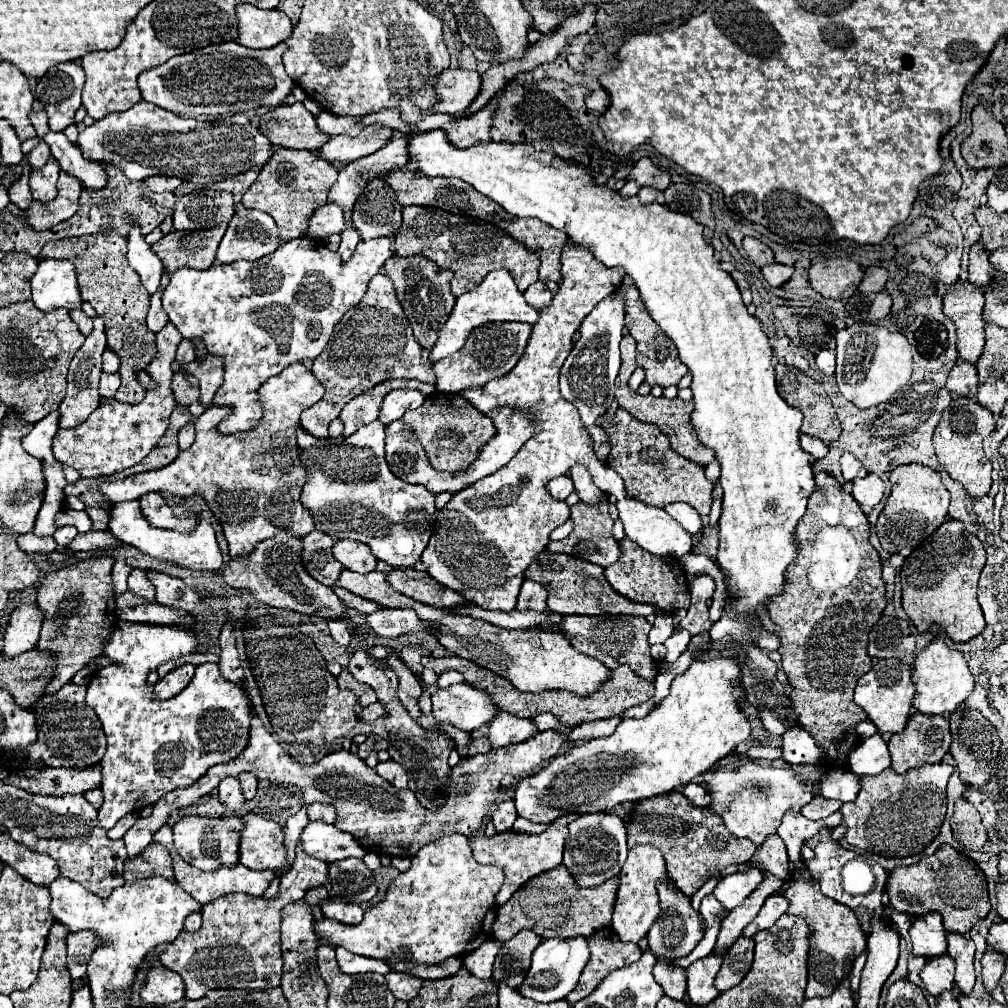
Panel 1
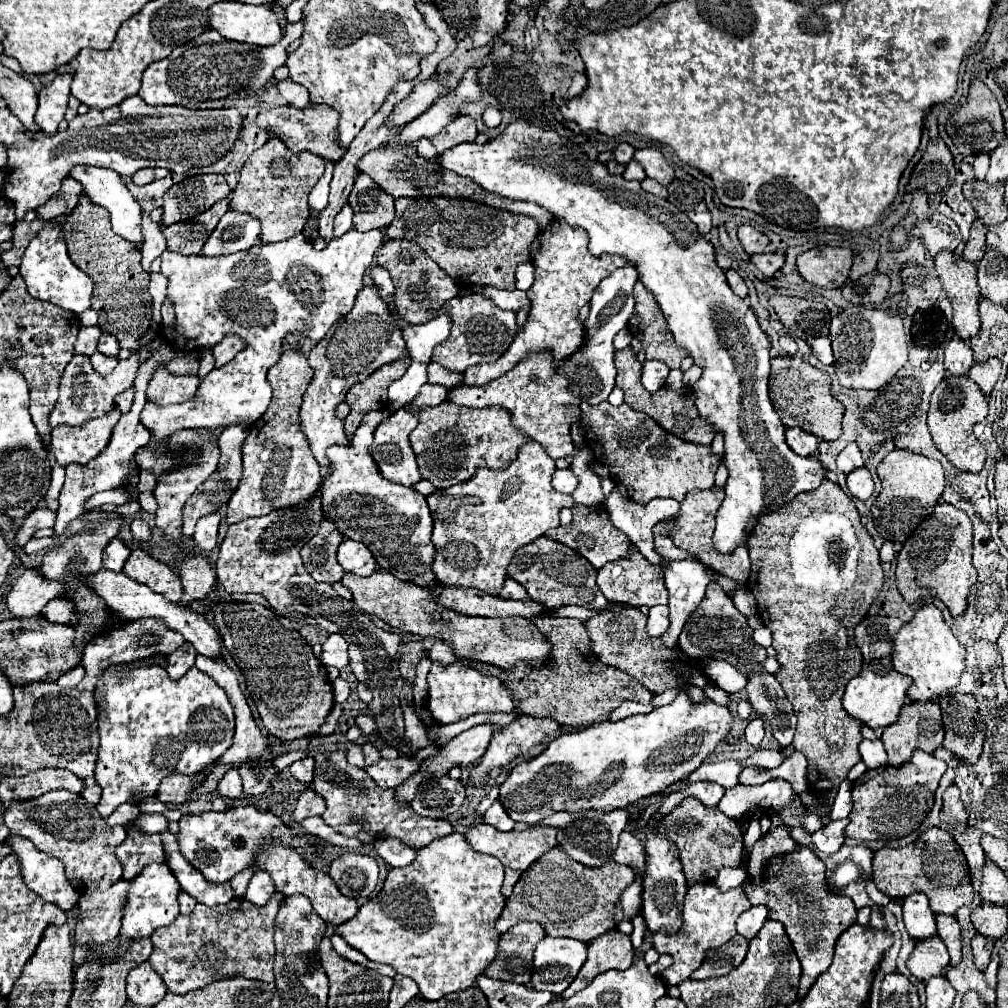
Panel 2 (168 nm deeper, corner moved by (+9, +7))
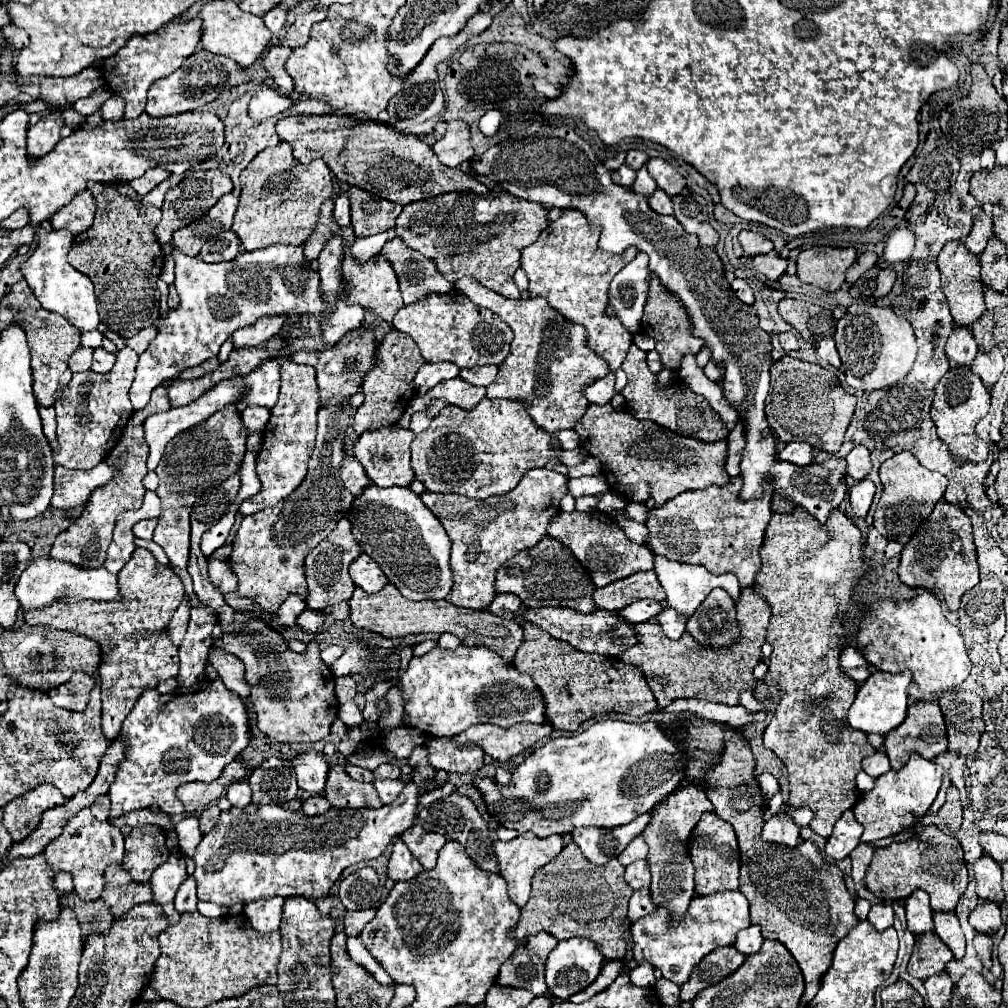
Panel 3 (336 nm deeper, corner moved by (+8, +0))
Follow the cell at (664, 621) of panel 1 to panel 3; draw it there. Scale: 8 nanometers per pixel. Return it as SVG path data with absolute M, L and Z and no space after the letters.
M666 608L666 612L662 612L662 616L658 616L658 622L660 622L664 634L670 640L678 640L684 634L684 630L686 630L688 618L678 614L678 612L674 612L672 608Z

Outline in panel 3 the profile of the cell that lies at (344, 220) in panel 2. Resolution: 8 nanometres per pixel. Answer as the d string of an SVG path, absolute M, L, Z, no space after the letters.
M340 194L336 198L336 208L334 208L334 218L340 226L350 226L350 204L348 204L348 196Z

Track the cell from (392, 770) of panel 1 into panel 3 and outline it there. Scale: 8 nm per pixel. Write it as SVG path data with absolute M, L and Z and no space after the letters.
M374 780L374 786L378 790L378 796L384 804L392 804L398 794L402 792L404 788L404 782L402 780Z

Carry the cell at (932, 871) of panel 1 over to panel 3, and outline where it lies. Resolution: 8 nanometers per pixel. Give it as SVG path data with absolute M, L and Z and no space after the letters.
M924 826L906 842L892 842L886 848L876 848L874 858L866 870L864 886L880 900L894 902L908 898L916 888L928 892L932 910L954 910L968 884L968 870L964 864L964 850L954 836L944 834L936 826Z

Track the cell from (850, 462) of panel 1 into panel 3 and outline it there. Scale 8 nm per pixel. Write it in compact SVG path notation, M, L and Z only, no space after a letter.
M856 446L848 456L848 476L862 480L870 474L872 470L872 462L870 462L870 450L864 446Z

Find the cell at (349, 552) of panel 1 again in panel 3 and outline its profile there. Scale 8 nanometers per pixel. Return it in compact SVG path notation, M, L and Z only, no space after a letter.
M362 554L358 560L354 560L354 564L350 564L350 576L352 576L354 584L358 588L366 590L368 594L382 590L388 584L388 578L382 572L382 568L366 554Z

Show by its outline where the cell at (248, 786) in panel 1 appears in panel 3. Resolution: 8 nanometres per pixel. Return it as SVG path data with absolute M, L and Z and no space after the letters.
M272 756L264 760L248 778L252 786L252 802L254 804L286 804L296 800L298 784L296 772L290 760Z

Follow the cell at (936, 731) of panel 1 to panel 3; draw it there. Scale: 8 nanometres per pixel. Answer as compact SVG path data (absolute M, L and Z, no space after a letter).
M914 702L908 706L908 716L904 724L898 728L890 730L886 734L886 756L890 758L892 768L896 770L896 756L910 756L912 752L918 752L926 760L934 760L940 752L946 752L948 738L946 738L946 726L944 726L944 716L940 712L938 702Z

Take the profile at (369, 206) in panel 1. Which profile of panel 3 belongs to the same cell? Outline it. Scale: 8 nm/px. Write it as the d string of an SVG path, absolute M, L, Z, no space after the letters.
M352 186L348 194L352 210L352 228L356 236L364 238L378 232L386 232L396 226L396 218L400 216L402 206L356 186Z

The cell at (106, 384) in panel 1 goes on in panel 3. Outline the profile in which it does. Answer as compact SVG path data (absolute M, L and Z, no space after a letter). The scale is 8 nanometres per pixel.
M96 348L94 350L94 356L92 356L92 370L106 374L106 372L112 370L114 362L116 362L116 354L106 352L104 348Z

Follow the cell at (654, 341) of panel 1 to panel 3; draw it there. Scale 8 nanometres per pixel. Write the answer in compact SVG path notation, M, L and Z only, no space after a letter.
M652 274L652 280L650 280L650 292L648 292L648 300L646 300L646 306L644 306L642 328L648 336L652 336L656 340L656 352L662 356L664 368L670 368L670 370L678 370L680 362L686 354L698 354L700 348L704 346L702 338L692 334L690 316L686 314L682 300L678 300L678 296L668 292L660 284L660 278L656 274Z

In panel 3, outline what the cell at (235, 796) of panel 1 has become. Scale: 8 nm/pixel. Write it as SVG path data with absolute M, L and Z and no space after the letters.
M240 780L240 782L234 782L228 786L228 792L226 792L226 798L230 800L232 806L236 808L244 808L250 804L252 800L252 790L250 790L250 784L246 780Z

